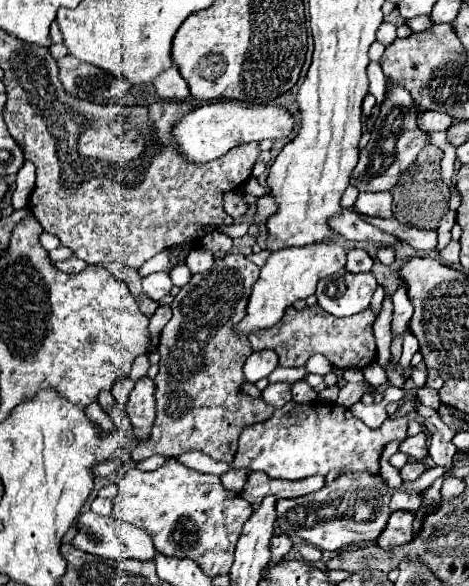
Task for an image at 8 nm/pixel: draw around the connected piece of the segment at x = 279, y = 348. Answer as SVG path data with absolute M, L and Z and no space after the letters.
M318 304L306 306L304 310L288 308L278 328L270 328L270 332L258 332L258 336L250 336L248 340L252 346L258 346L256 350L274 350L280 356L280 366L304 366L308 356L318 352L326 356L334 368L362 370L376 360L376 342L372 334L374 318L376 312L372 308L348 318L334 318Z

